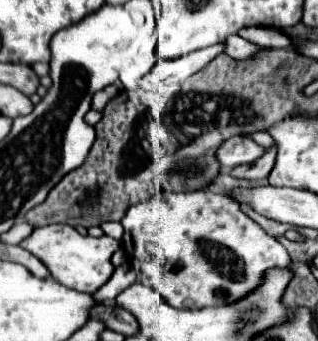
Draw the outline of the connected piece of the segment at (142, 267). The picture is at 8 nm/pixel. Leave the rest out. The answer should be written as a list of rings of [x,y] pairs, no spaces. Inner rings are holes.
[[[159,191],[157,195],[131,205],[121,219],[121,225],[125,229],[121,243],[131,257],[137,281],[153,287],[165,297],[169,305],[181,309],[201,309],[207,305],[223,305],[227,301],[235,301],[235,297],[241,297],[243,293],[249,293],[251,289],[255,289],[255,285],[259,285],[263,269],[283,267],[291,263],[285,247],[275,237],[265,233],[253,219],[249,219],[239,209],[239,203],[235,203],[231,197],[211,191]]]

